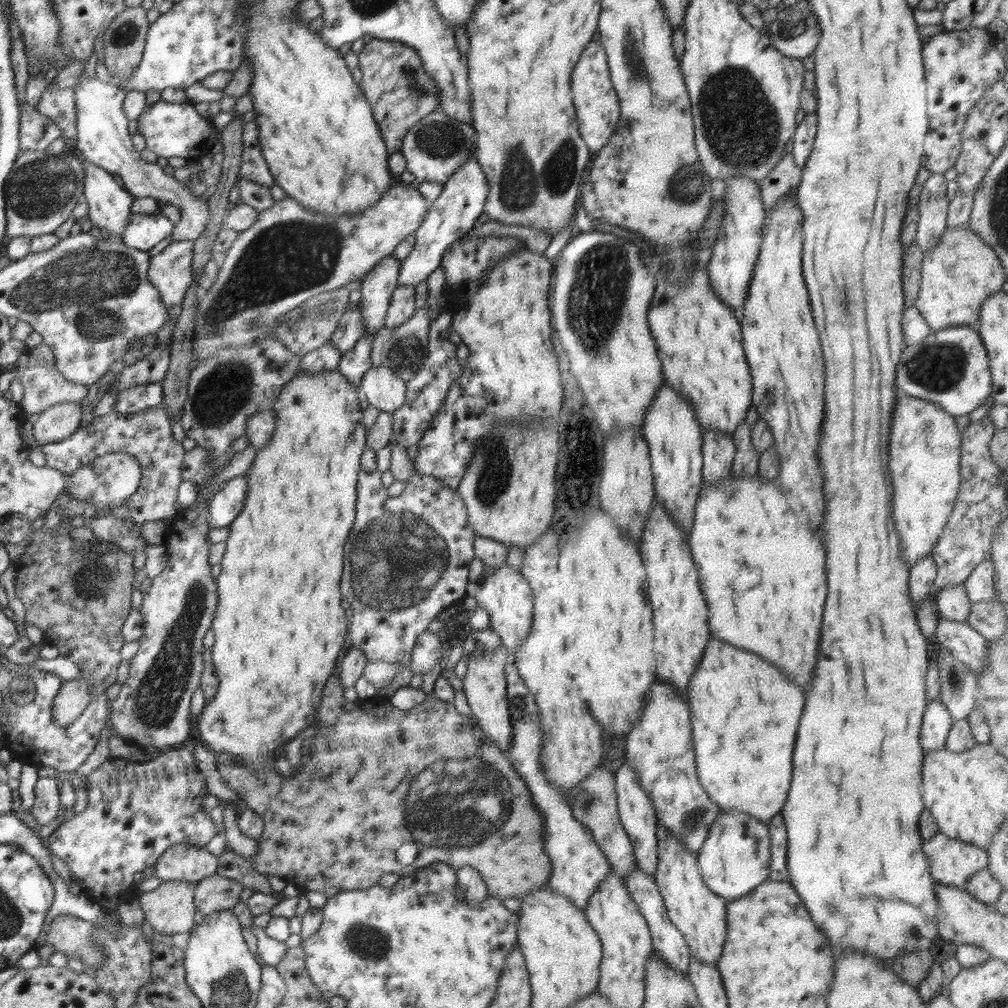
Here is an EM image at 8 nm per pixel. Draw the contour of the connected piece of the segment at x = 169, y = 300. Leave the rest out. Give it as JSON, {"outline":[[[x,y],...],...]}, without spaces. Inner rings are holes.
{"outline":[[[172,241],[151,257],[147,278],[158,290],[166,309],[177,311],[183,304],[186,290],[192,284],[192,252],[194,241]]]}

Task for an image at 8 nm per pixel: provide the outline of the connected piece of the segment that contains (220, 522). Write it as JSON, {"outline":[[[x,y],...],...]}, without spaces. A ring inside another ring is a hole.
{"outline":[[[244,475],[226,480],[222,490],[210,499],[207,524],[211,529],[225,528],[240,514],[248,491],[248,478]]]}

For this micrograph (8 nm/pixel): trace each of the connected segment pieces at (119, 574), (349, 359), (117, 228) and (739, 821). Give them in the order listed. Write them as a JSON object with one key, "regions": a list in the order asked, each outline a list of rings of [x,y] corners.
{"regions":[[[[63,519],[53,530],[41,528],[35,531],[28,545],[28,549],[26,549],[26,553],[22,555],[20,562],[18,562],[16,570],[15,592],[24,605],[26,624],[32,624],[32,626],[40,628],[46,637],[46,641],[59,648],[59,655],[68,656],[68,658],[73,659],[80,668],[80,671],[82,671],[82,677],[63,681],[60,690],[54,697],[52,714],[54,716],[54,722],[56,722],[58,726],[68,726],[68,724],[72,724],[96,696],[104,694],[111,684],[117,682],[118,666],[120,666],[120,662],[122,662],[120,650],[122,650],[122,646],[124,646],[124,640],[122,640],[122,636],[120,636],[120,630],[122,630],[122,626],[124,626],[124,622],[126,622],[126,616],[128,616],[128,612],[130,612],[130,586],[132,586],[132,580],[134,580],[132,554],[120,550],[120,546],[116,546],[116,544],[104,543],[98,539],[93,543],[82,543],[72,540],[69,536],[69,529],[72,529],[72,526],[76,527],[76,525],[76,522],[72,520]]],[[[363,335],[348,352],[342,355],[338,363],[338,371],[348,377],[348,381],[354,383],[357,388],[362,383],[362,375],[372,367],[369,354],[374,338],[374,335]]],[[[81,158],[81,161],[85,173],[83,199],[89,204],[88,216],[93,223],[94,231],[105,236],[122,238],[122,231],[124,227],[128,227],[130,221],[132,196],[126,190],[122,190],[119,181],[116,181],[114,176],[110,176],[110,172],[106,169],[84,158]]],[[[732,809],[720,811],[710,825],[704,845],[697,854],[698,869],[704,884],[727,903],[733,902],[769,879],[770,831],[760,819]]]]}

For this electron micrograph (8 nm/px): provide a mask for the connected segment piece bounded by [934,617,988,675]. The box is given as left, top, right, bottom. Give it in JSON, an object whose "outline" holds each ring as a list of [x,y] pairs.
{"outline":[[[939,617],[934,638],[937,644],[948,648],[973,674],[983,672],[988,661],[988,640],[967,622]]]}

